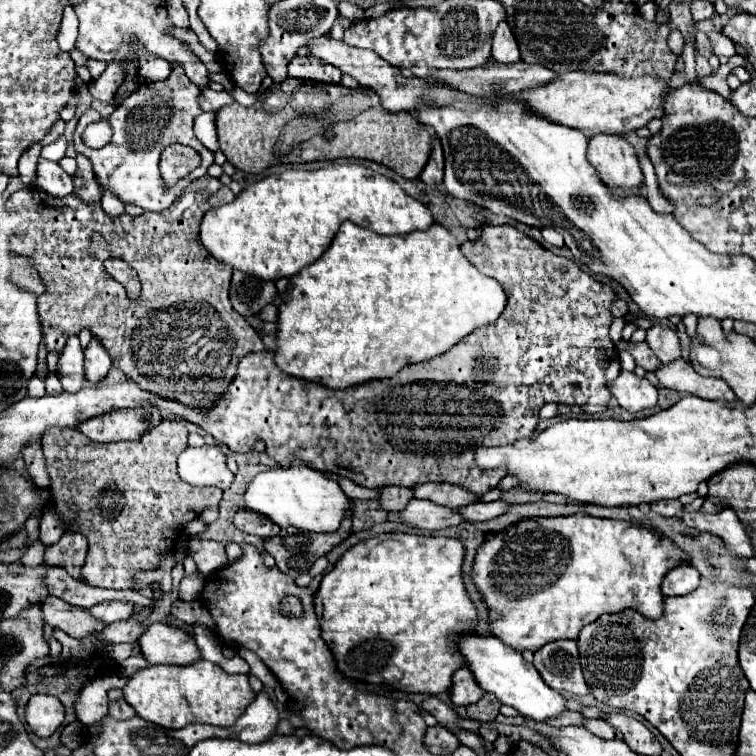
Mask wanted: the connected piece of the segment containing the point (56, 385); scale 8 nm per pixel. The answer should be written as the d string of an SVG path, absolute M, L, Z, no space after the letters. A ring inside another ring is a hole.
M46 368L46 394L48 394L48 396L56 396L56 394L60 394L60 392L64 392L60 380L56 378L54 372L50 372L50 370Z

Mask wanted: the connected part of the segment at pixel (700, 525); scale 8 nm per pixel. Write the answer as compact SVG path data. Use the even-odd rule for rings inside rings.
M724 508L722 512L714 512L714 514L690 512L690 514L684 514L682 520L686 522L688 528L696 528L700 532L710 532L718 536L724 542L724 548L734 558L748 560L754 556L754 548L752 548L748 532L740 524L738 516L732 514L728 508Z

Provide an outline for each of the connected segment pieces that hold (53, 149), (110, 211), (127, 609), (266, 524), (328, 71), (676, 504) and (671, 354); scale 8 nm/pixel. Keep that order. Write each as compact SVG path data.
M62 136L62 138L60 138L60 140L56 140L54 144L44 146L44 148L42 148L42 152L40 152L40 158L60 162L60 160L62 160L62 156L66 154L66 146L68 146L68 142L66 142L66 138Z
M104 194L104 196L102 196L100 206L104 208L104 212L106 212L108 216L120 216L120 214L125 212L125 204L117 198L114 194Z
M100 602L100 604L92 606L88 612L90 612L94 618L112 624L112 622L130 618L132 612L134 612L134 604L132 604L132 602Z
M242 508L242 510L236 512L234 524L236 524L236 528L240 528L242 532L254 534L254 536L260 536L260 538L272 538L272 536L276 536L276 532L280 530L270 518L258 514L258 512L252 512L252 510L248 510L248 508Z
M296 56L288 66L288 74L292 78L324 82L324 84L340 84L342 80L342 72L338 68L326 64L316 56Z
M662 500L662 502L654 502L650 504L650 508L662 516L674 516L682 512L682 504L680 500Z
M654 324L648 334L646 334L646 342L648 346L652 348L652 352L664 362L664 364L670 364L670 362L676 362L678 358L682 358L682 350L680 350L680 342L678 342L678 336L672 328L666 328L666 326L660 326L660 324Z

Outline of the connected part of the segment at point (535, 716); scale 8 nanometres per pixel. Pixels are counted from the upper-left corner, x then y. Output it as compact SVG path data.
M464 634L456 640L456 646L458 646L458 652L466 658L466 666L474 674L478 686L484 692L494 694L502 704L508 704L508 706L516 708L518 712L522 712L526 718L544 722L548 718L558 716L562 710L566 710L566 706L564 706L566 698L560 692L548 688L544 684L544 680L540 678L538 670L530 662L526 662L518 650L510 648L502 640L498 640L494 636Z

